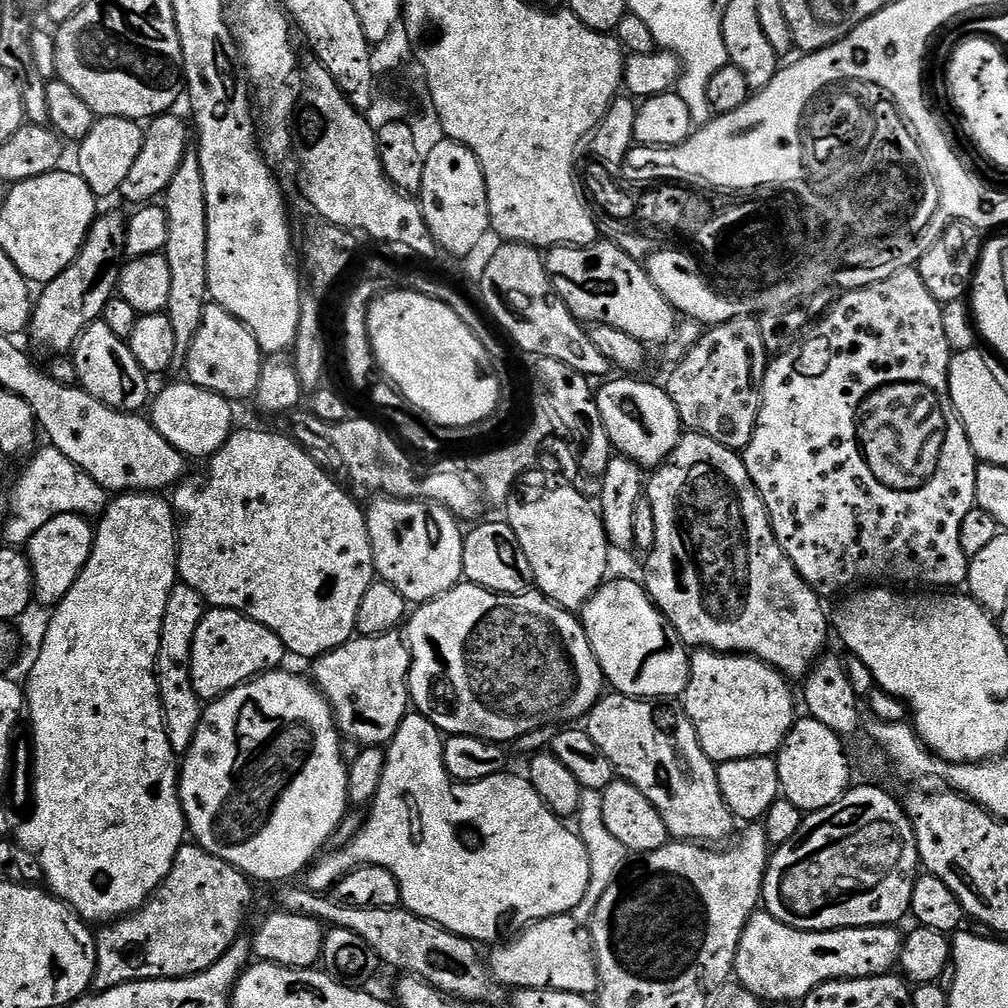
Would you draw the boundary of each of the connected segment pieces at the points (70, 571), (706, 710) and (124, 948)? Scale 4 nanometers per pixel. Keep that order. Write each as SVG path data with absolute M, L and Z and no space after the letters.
M58 513L42 526L26 543L26 555L32 567L34 596L47 606L55 606L74 586L78 574L86 566L92 553L96 533L89 517L78 513Z
M696 650L691 653L690 663L692 669L688 675L688 688L682 697L682 711L694 726L704 753L717 765L722 765L728 760L772 756L779 752L788 731L798 719L796 704L792 701L792 688L788 685L791 683L786 677L765 660L747 654Z
M185 842L180 845L178 854L174 858L174 866L170 870L170 874L156 889L156 893L151 896L144 907L139 908L137 912L133 912L123 918L117 918L111 922L105 923L101 932L96 936L96 979L95 987L101 992L110 990L114 986L122 986L130 982L138 982L139 980L181 980L184 976L193 976L199 972L205 972L210 966L214 966L214 962L218 962L218 958L222 958L222 954L226 954L226 950L230 950L230 946L241 935L240 927L244 924L244 915L248 912L248 903L252 900L253 881L245 876L243 872L239 872L234 866L230 866L230 862L226 862L222 858L218 858L214 854L210 854L205 848L201 848L195 842Z

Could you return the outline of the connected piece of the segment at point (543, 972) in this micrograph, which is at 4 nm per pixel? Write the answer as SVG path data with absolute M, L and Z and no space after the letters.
M571 914L537 920L523 929L520 935L497 945L492 951L494 952L488 957L489 971L493 979L503 987L510 986L509 989L512 990L566 990L587 997L599 989L600 975L596 965L596 951L592 948L591 931L579 924Z

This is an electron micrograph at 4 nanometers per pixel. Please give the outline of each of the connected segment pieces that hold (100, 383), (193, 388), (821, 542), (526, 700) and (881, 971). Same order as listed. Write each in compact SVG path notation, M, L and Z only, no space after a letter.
M102 322L89 324L87 330L80 335L80 339L76 342L74 363L76 375L79 377L79 387L94 398L98 398L98 402L119 412L133 414L139 413L140 407L144 403L144 407L149 403L149 377L141 374L138 362L128 348L125 337L114 334L114 330L110 330L110 326L106 326Z
M191 382L183 383L172 384L169 388L162 389L157 396L155 393L150 404L152 425L158 430L158 434L162 434L162 438L166 438L166 442L170 442L170 446L177 448L185 458L210 458L227 442L234 431L233 405L210 390L200 388Z
M911 267L898 270L898 274L864 288L845 291L823 316L824 320L817 324L815 321L807 329L806 335L799 341L800 348L798 344L787 354L777 355L769 363L764 372L764 386L760 390L760 413L756 429L742 450L744 465L766 506L776 541L800 577L821 598L839 597L869 582L887 582L892 586L933 584L936 590L959 589L956 587L959 584L961 587L967 581L970 559L962 550L960 531L962 518L966 518L966 514L976 507L978 461L948 393L948 367L954 353L946 342L946 333L942 331L942 305L934 298L934 294L930 294L930 290L926 290L926 282L922 282L919 270Z
M461 582L446 594L439 596L437 600L430 600L426 604L419 605L411 613L406 624L407 628L406 643L408 651L412 653L412 669L408 672L408 695L411 703L419 715L434 722L434 726L448 736L473 736L483 740L492 740L495 744L507 745L524 734L535 734L539 728L559 725L559 720L576 722L579 716L580 719L587 717L606 692L604 672L600 669L598 658L586 638L583 623L573 613L558 607L554 601L547 600L536 590L521 592L519 596L501 596L499 592L491 592L480 588L477 584Z
M758 910L746 922L736 951L735 979L762 1002L768 1000L803 1001L804 997L831 980L857 980L867 976L887 976L900 963L904 936L896 926L883 924L869 928L839 928L833 932L803 932L786 926L766 910Z

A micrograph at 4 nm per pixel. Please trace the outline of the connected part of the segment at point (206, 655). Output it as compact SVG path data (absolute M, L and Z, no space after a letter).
M233 608L205 611L192 643L192 685L201 701L211 702L263 672L279 669L286 657L283 642L266 626Z

